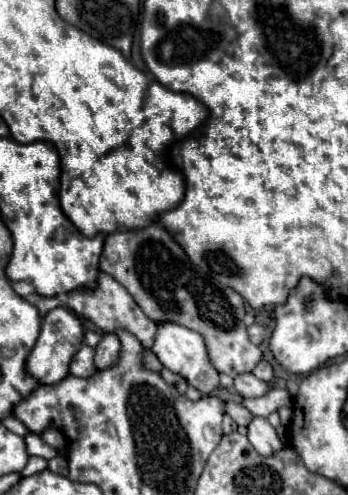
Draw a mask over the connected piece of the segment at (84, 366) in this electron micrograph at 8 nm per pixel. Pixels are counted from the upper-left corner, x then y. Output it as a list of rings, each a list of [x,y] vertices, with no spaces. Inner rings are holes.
[[[83,346],[83,348],[75,354],[75,358],[73,358],[73,362],[71,362],[71,374],[73,374],[73,376],[79,376],[79,378],[89,378],[89,376],[93,376],[93,374],[97,372],[95,362],[93,362],[93,356],[95,356],[95,348]]]

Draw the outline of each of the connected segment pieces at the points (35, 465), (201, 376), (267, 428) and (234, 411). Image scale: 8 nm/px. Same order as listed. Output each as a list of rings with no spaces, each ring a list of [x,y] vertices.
[[[31,456],[29,462],[27,462],[27,466],[21,470],[21,476],[25,478],[25,476],[37,474],[37,472],[41,472],[41,470],[45,470],[45,468],[47,468],[47,460],[41,460],[41,458],[37,458],[37,456]]]
[[[159,324],[153,352],[165,368],[169,368],[173,374],[183,376],[187,380],[187,384],[197,388],[203,396],[209,396],[219,386],[219,372],[211,364],[211,358],[207,354],[207,346],[205,346],[201,334],[197,334],[185,326],[179,326],[179,324]]]
[[[255,418],[249,424],[249,442],[253,444],[253,448],[261,454],[261,456],[271,456],[279,450],[285,448],[285,444],[279,440],[275,428],[267,422],[267,418]]]
[[[227,402],[227,404],[225,404],[225,412],[227,412],[239,426],[247,426],[247,424],[255,418],[247,408],[243,408],[243,406],[237,404],[237,402]]]

